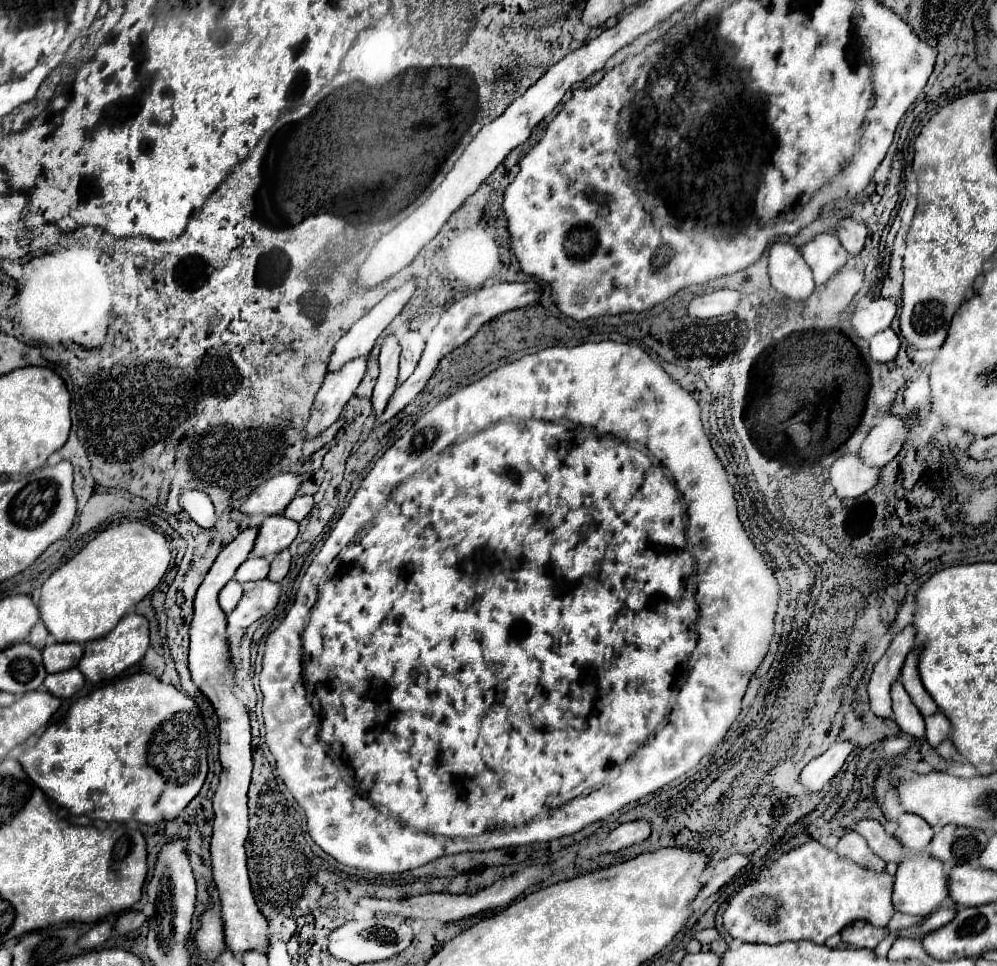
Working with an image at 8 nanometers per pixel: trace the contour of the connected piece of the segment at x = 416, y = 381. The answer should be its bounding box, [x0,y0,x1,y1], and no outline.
[379,283,539,423]

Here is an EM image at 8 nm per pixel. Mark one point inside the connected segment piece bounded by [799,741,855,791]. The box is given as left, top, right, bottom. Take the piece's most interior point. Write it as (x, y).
(822, 769)

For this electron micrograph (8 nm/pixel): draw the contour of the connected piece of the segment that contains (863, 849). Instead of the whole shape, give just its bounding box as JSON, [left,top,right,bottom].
[835,831,885,871]

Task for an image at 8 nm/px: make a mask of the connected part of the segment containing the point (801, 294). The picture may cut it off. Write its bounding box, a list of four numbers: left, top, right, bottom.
[769,243,815,301]

